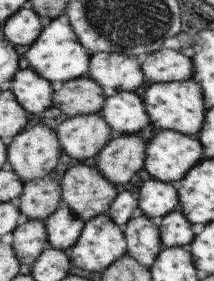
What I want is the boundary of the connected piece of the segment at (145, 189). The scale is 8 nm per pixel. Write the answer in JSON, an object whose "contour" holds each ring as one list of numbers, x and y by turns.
{"contour":[[145,176,138,193,138,212,157,221,178,209,176,184,166,184]]}

